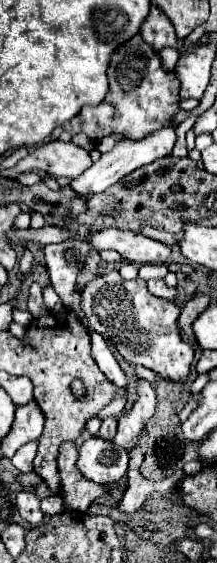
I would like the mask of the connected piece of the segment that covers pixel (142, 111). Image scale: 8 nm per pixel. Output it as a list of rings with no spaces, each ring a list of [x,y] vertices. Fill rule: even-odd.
[[[137,33],[115,49],[109,59],[109,91],[105,99],[95,107],[83,107],[63,129],[71,135],[85,133],[91,141],[99,141],[107,135],[123,135],[127,139],[141,139],[151,131],[169,125],[171,115],[179,111],[179,81],[173,71],[165,71],[159,53],[147,45]]]

